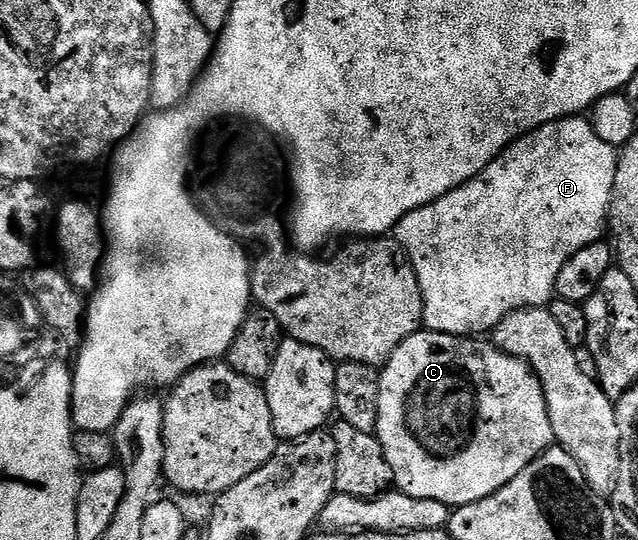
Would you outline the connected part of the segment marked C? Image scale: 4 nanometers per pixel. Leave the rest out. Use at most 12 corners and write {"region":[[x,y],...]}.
{"region":[[421,328],[380,370],[395,485],[449,508],[553,445],[540,377]]}

